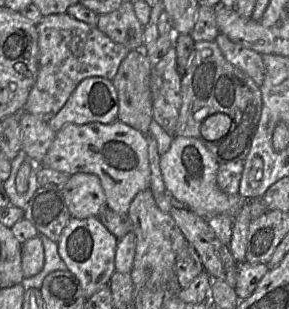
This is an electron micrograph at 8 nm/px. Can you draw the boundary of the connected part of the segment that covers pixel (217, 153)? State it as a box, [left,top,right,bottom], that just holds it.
[174,41,261,164]

